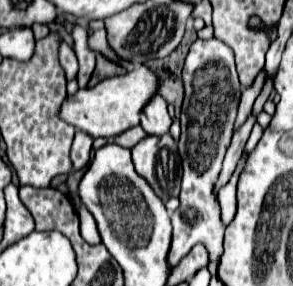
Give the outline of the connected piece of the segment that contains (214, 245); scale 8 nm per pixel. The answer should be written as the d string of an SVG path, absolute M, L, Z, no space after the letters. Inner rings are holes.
M217 38L195 40L189 48L183 66L185 82L185 100L181 108L181 138L179 154L183 162L183 182L181 182L181 206L173 212L173 240L167 256L169 270L179 264L191 248L201 242L209 250L211 260L219 260L223 252L223 224L219 214L219 204L213 196L213 182L221 172L221 162L227 150L227 144L233 136L233 122L237 116L237 104L241 96L233 52L227 44Z

